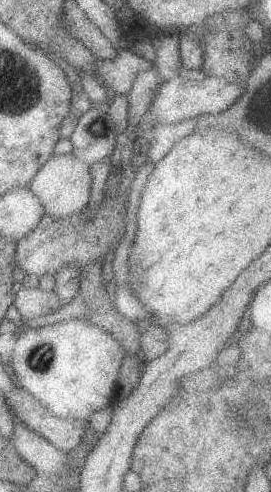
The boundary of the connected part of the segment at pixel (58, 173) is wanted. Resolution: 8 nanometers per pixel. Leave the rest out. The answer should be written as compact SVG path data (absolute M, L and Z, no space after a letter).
M71 152L53 154L32 177L29 183L31 193L40 199L44 213L52 218L64 218L83 210L90 197L90 175L88 165Z

